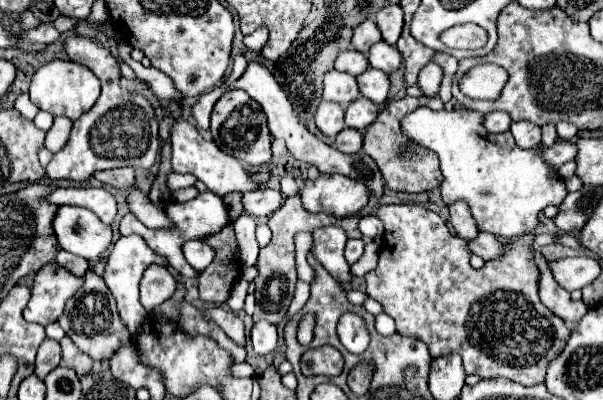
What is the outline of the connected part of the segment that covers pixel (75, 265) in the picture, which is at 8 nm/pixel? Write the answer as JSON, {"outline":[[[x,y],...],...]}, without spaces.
{"outline":[[[59,250],[59,254],[57,254],[57,262],[59,262],[61,266],[69,268],[69,270],[71,270],[73,274],[77,274],[77,276],[83,276],[83,274],[89,270],[89,262],[87,262],[85,258],[73,256],[73,254],[65,252],[65,250]]]}

